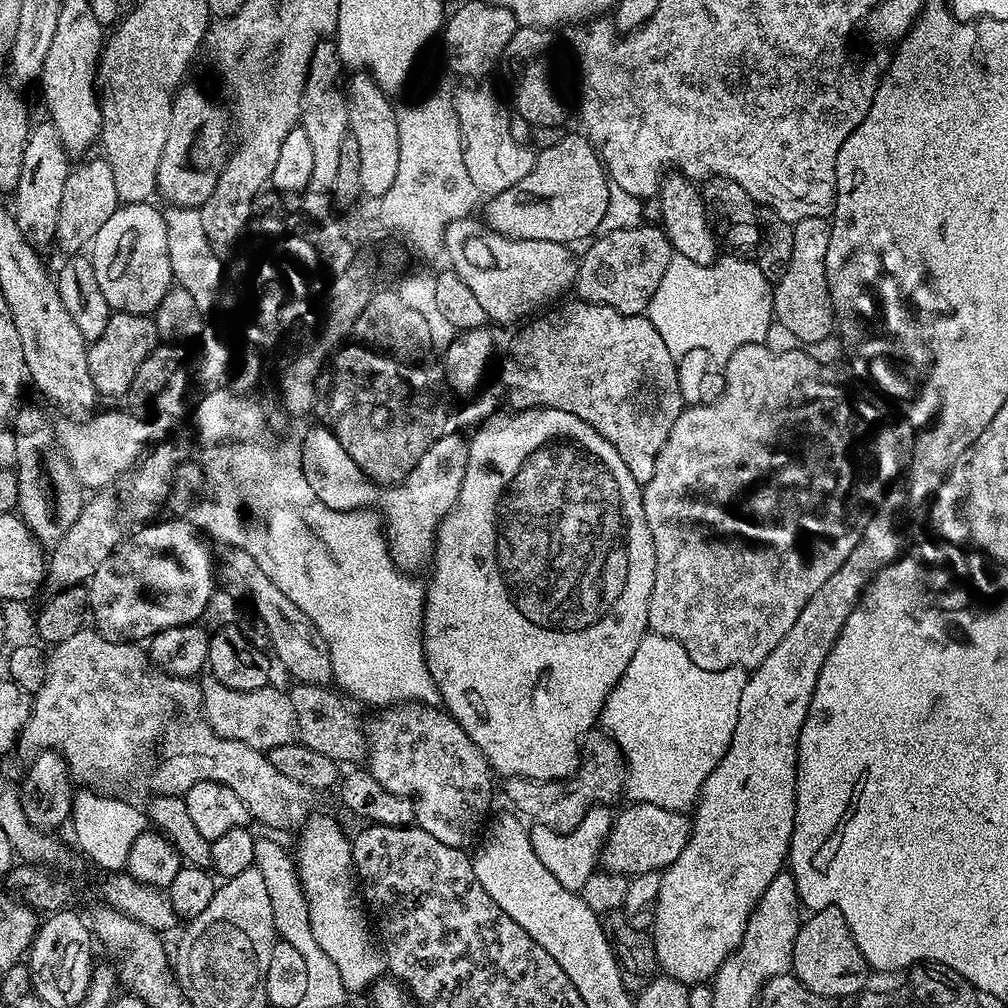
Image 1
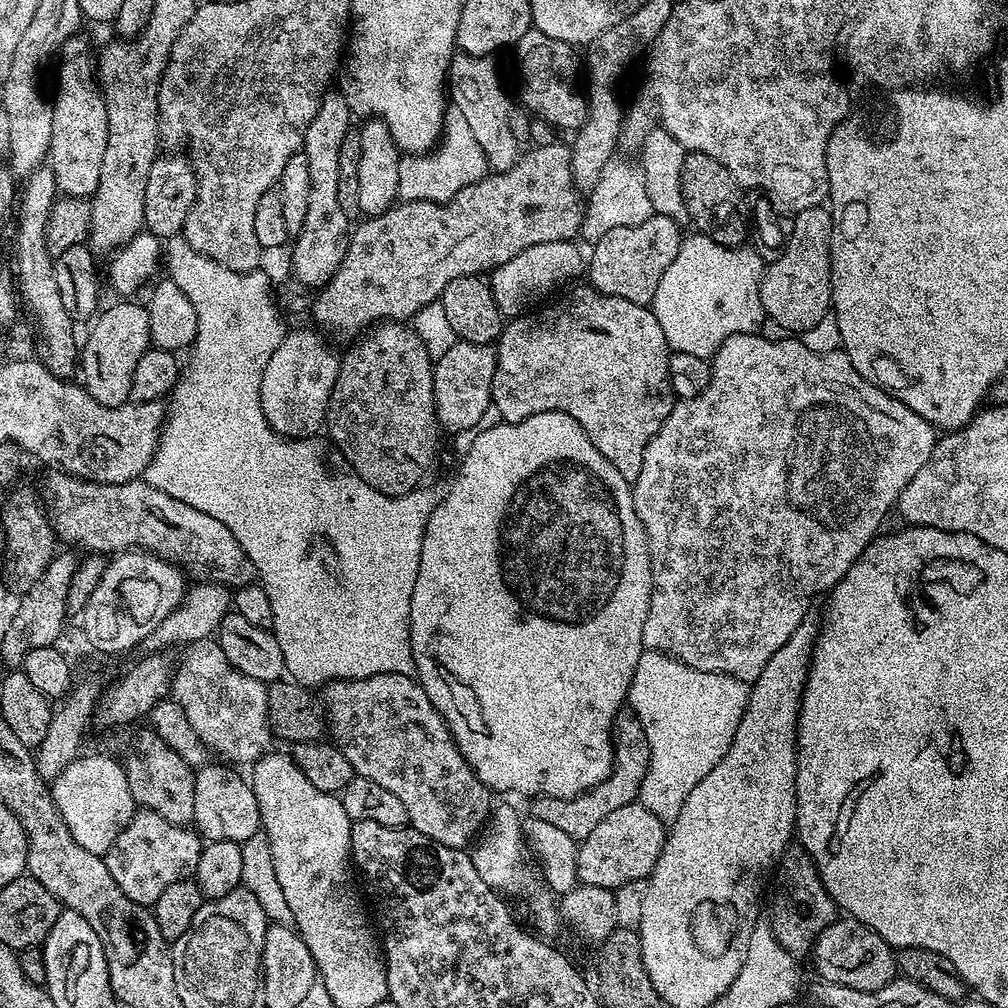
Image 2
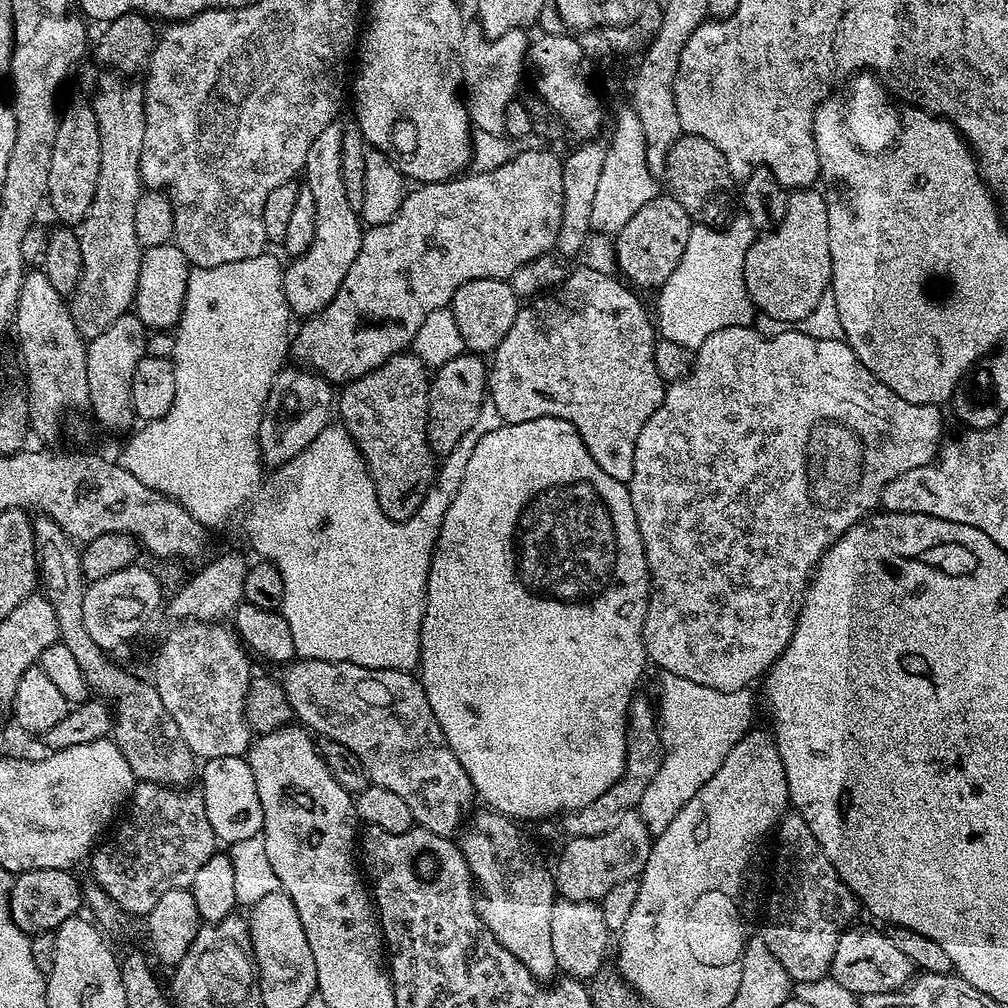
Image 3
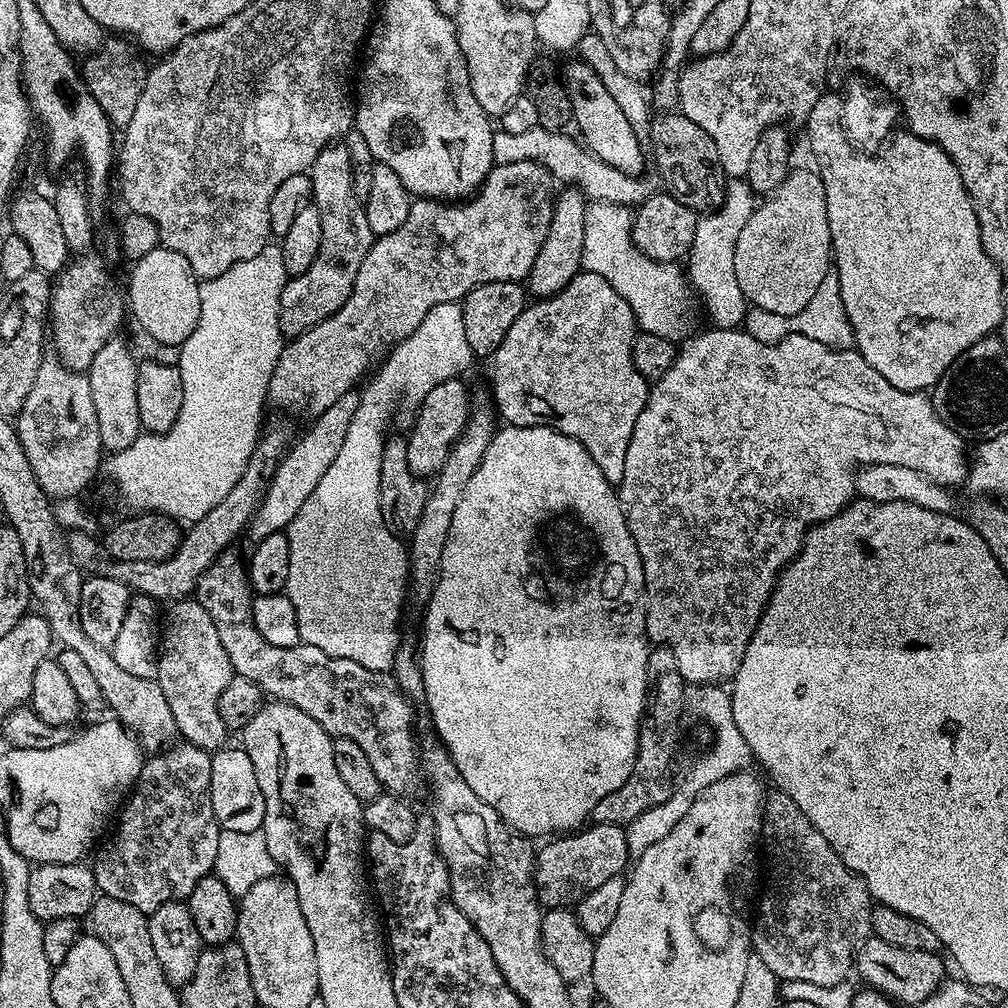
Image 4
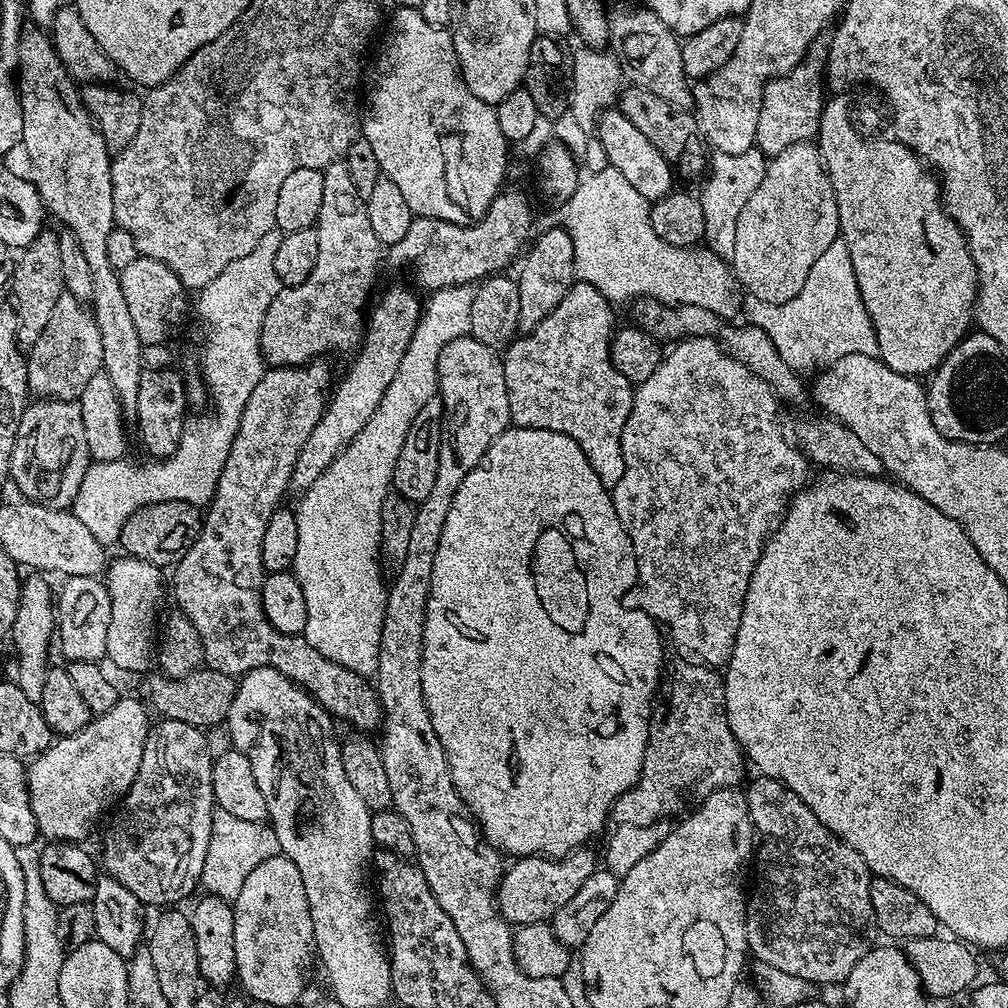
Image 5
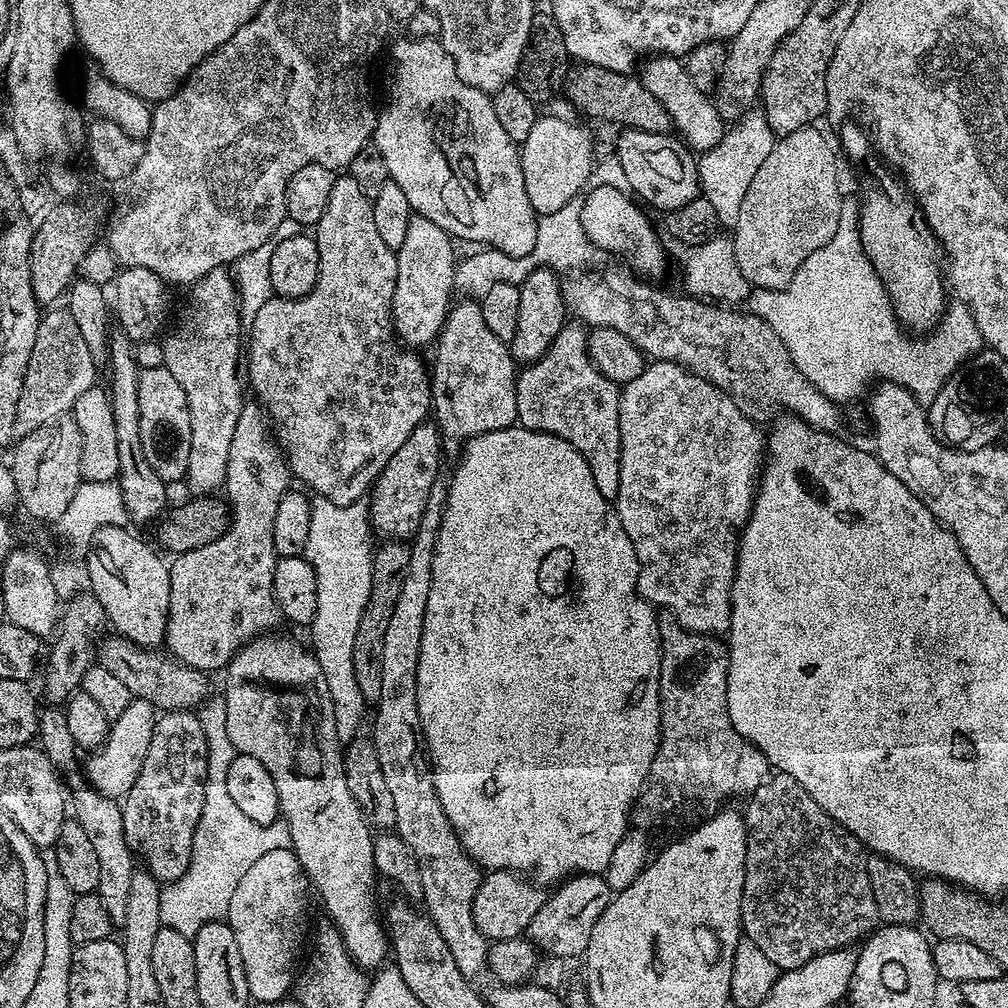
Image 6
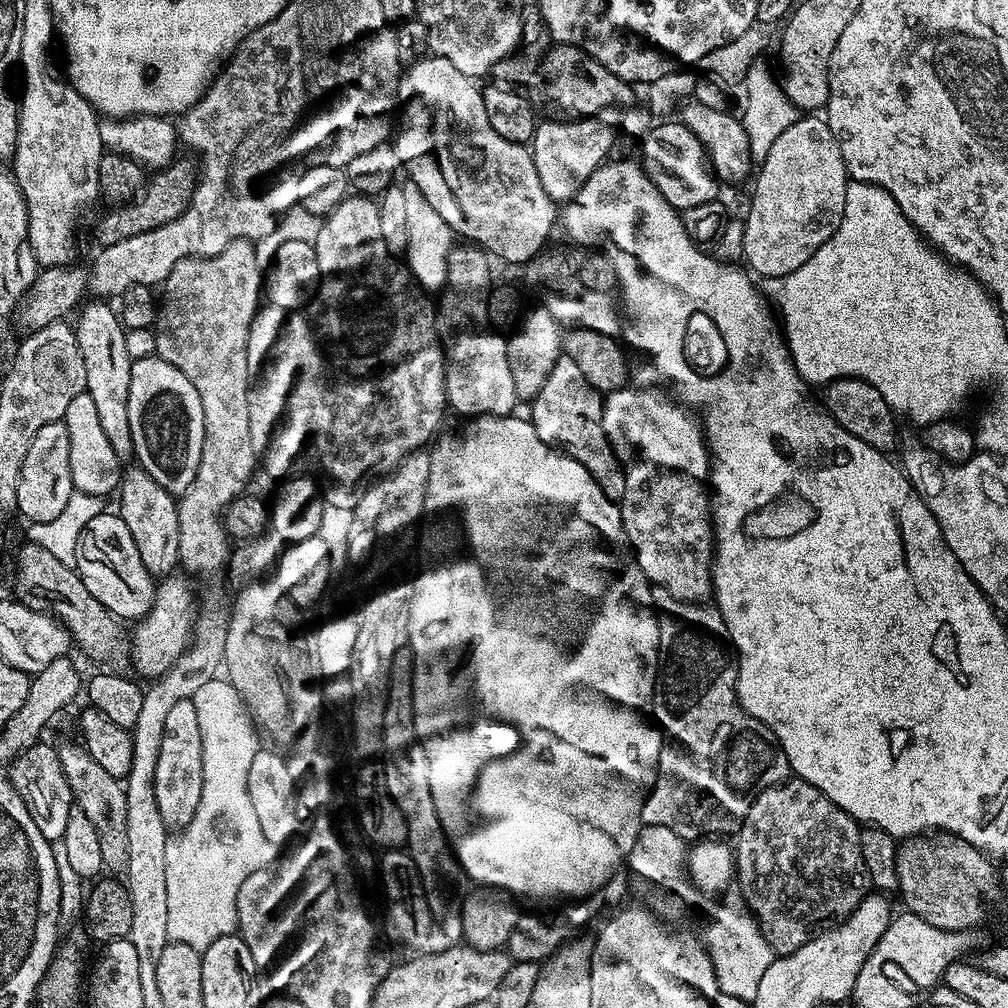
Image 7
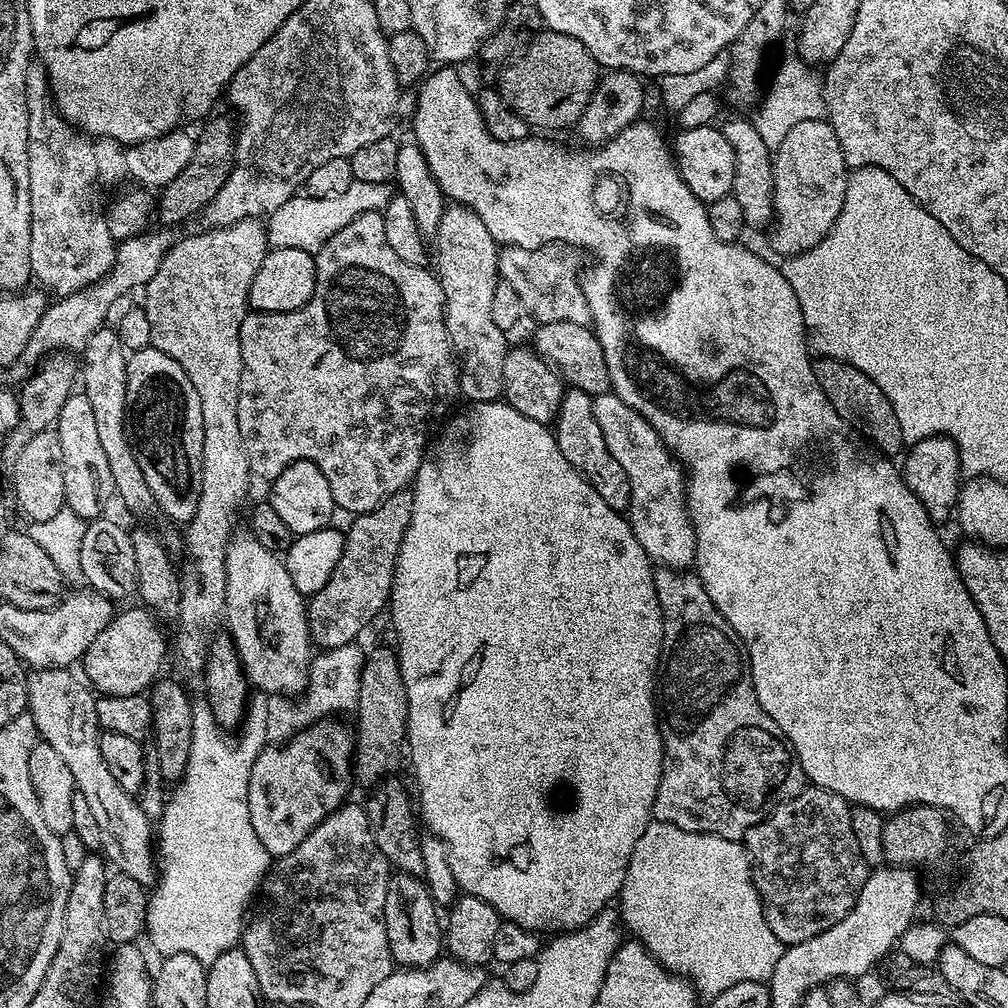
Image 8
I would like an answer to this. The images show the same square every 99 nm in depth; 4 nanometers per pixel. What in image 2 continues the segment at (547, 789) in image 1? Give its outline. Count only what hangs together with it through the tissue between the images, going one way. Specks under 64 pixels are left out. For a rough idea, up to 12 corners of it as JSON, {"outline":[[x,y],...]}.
{"outline":[[631,710],[616,714],[610,774],[574,798],[535,797],[531,815],[585,840],[637,803],[650,749]]}

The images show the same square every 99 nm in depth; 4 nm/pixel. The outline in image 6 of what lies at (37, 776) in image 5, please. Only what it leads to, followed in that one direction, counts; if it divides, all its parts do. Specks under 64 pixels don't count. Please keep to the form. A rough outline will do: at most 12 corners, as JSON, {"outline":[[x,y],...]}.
{"outline":[[133,698],[88,760],[91,783],[124,798],[146,761],[157,717]]}

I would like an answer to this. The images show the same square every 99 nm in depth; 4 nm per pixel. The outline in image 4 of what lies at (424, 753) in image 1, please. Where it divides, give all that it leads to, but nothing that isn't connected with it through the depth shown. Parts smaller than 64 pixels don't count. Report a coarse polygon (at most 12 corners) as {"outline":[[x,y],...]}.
{"outline":[[245,561],[196,583],[233,673],[421,783],[413,701],[389,673],[254,626]]}

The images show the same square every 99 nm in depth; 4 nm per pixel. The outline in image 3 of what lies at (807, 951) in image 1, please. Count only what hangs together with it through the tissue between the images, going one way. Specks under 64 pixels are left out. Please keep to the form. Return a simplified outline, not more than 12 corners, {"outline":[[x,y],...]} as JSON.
{"outline":[[853,926],[830,976],[863,998],[905,987],[910,958],[891,935]]}

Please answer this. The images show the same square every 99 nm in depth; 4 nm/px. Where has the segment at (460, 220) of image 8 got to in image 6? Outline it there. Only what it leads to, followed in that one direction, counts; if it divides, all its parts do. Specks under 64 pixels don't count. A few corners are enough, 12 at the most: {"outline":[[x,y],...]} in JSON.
{"outline":[[472,298],[430,360],[445,441],[513,427],[518,365]]}

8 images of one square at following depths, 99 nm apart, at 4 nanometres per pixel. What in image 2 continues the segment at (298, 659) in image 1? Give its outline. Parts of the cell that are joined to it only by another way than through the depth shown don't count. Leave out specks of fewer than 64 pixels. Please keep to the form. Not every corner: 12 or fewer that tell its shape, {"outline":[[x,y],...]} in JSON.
{"outline":[[52,470],[57,541],[136,549],[229,590],[257,579],[218,518],[143,478]]}

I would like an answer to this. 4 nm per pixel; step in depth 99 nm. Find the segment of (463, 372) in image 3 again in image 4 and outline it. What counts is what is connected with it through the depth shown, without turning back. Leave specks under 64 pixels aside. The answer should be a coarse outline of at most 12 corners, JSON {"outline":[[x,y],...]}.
{"outline":[[460,378],[438,382],[415,409],[406,462],[435,477],[466,426]]}

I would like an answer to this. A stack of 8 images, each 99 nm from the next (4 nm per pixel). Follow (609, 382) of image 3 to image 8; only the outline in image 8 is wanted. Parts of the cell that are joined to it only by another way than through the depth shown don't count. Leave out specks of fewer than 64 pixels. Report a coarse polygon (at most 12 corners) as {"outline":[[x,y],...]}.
{"outline":[[565,391],[556,445],[623,513],[630,478],[594,418],[593,397]]}

